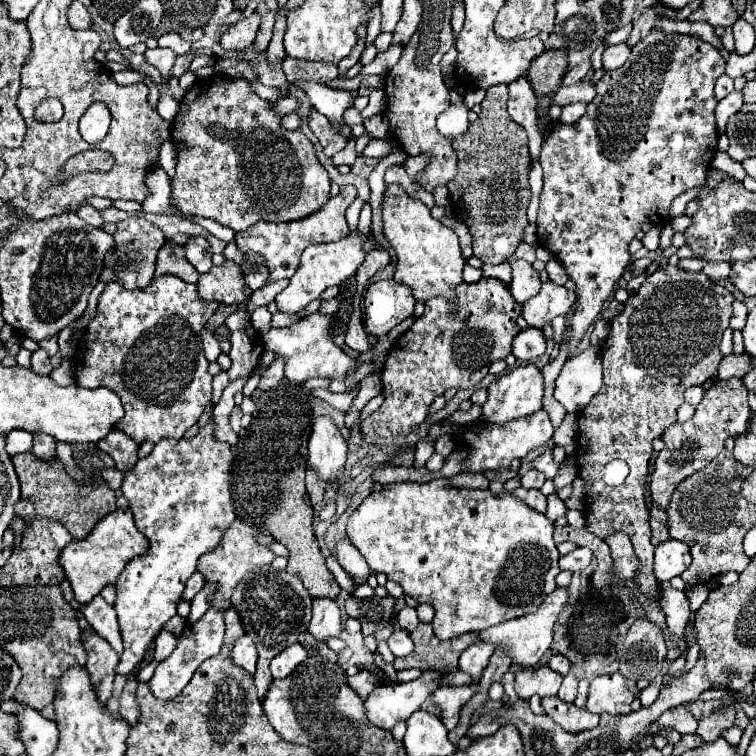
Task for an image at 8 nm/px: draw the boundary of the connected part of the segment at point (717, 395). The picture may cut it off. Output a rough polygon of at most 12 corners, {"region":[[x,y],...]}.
{"region":[[741,379],[713,381],[687,423],[663,431],[651,499],[711,463],[747,431]]}

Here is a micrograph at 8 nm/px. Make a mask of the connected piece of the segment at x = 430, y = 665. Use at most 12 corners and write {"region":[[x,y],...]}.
{"region":[[431,623],[411,631],[411,657],[393,667],[457,671],[459,655],[479,643],[477,633],[441,641]]}

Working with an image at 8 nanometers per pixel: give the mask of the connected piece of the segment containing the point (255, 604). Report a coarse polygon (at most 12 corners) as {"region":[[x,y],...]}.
{"region":[[267,565],[235,587],[231,607],[255,639],[263,699],[271,659],[311,621],[297,575]]}

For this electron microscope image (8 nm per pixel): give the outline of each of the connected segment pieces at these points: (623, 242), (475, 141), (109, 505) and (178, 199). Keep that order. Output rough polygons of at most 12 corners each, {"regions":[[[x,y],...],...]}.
{"regions":[[[651,33],[543,141],[577,349],[643,223],[703,187],[721,53]],[[487,89],[453,149],[453,213],[473,255],[503,263],[531,199],[527,133]],[[15,455],[21,495],[37,515],[57,519],[73,539],[87,537],[117,509],[101,471],[77,463],[83,485],[63,461]],[[245,79],[179,105],[171,195],[233,231],[313,215],[329,175]]]}

